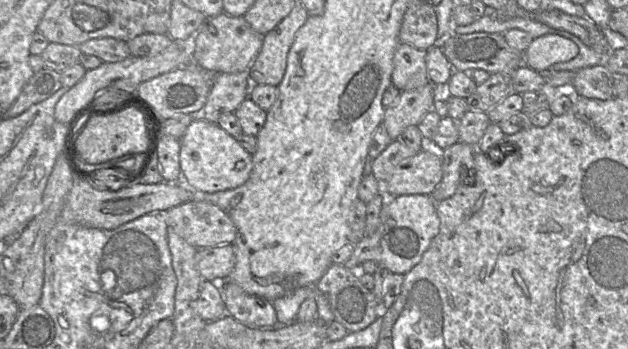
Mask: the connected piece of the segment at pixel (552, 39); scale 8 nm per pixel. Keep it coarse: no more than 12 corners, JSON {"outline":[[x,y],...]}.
{"outline":[[555,34],[533,39],[524,64],[546,73],[579,53],[571,40]]}

